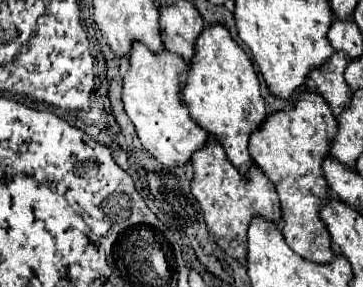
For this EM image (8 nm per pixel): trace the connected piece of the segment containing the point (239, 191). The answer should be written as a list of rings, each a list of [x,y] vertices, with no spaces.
[[[209,139],[209,143],[193,155],[191,167],[195,171],[191,193],[201,205],[203,219],[207,223],[207,229],[213,241],[229,257],[237,261],[245,261],[247,259],[247,227],[251,219],[261,217],[273,223],[281,221],[281,203],[273,183],[269,183],[269,179],[261,173],[261,169],[257,169],[257,165],[253,165],[247,175],[241,175],[231,165],[231,161],[225,155],[225,149],[217,145],[215,139]]]

